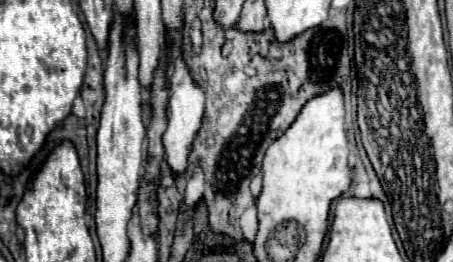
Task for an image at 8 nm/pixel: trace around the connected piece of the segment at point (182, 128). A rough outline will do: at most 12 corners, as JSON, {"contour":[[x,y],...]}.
{"contour":[[171,59],[165,159],[179,175],[201,127],[205,93]]}

